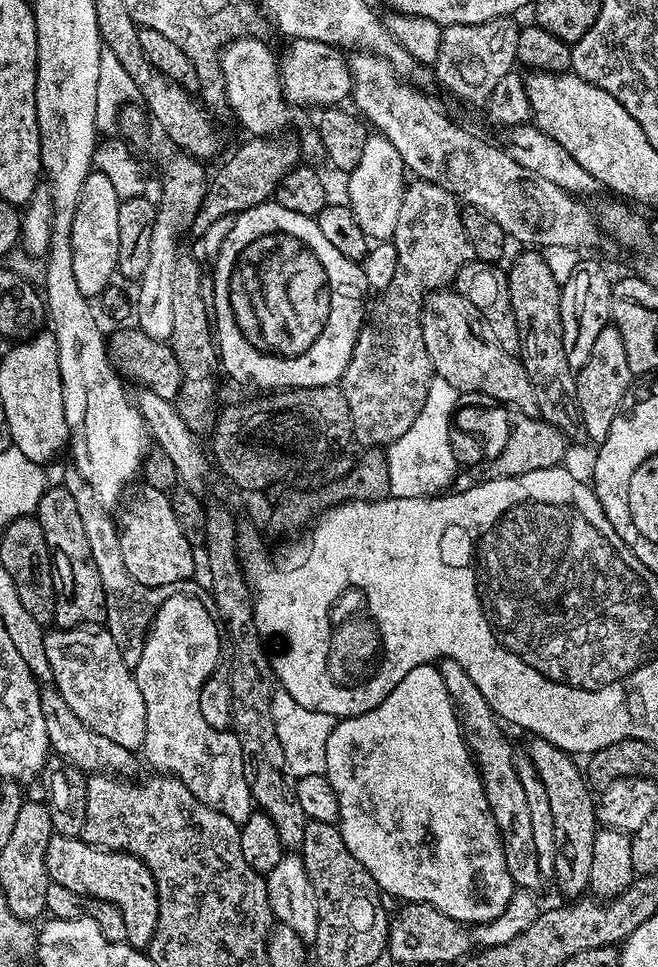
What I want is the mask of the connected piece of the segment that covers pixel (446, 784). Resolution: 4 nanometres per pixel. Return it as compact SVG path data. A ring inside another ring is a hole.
M435 663L414 666L414 670L410 670L410 674L406 674L406 678L402 678L402 682L398 682L398 686L390 690L390 694L386 694L386 699L379 706L374 706L374 710L366 710L366 714L337 719L326 743L324 775L328 777L330 786L334 786L334 794L338 794L340 811L338 827L342 834L342 842L346 842L350 854L354 854L354 858L358 858L358 862L362 862L362 866L370 870L381 893L388 895L389 892L390 895L397 896L400 902L429 904L465 926L490 922L502 915L510 906L514 885L510 878L510 870L506 868L504 839L500 836L500 827L496 825L492 808L486 802L486 790L480 772L476 769L476 761L473 760L464 741L464 734L460 731L456 707L452 705L450 694L446 690L446 682Z

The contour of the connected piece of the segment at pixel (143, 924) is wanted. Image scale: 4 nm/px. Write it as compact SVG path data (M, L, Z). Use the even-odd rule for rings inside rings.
M53 834L50 846L46 846L46 870L51 883L118 906L122 918L126 918L127 943L134 948L147 949L154 938L154 926L158 926L158 890L150 870L136 856L97 848L75 836Z

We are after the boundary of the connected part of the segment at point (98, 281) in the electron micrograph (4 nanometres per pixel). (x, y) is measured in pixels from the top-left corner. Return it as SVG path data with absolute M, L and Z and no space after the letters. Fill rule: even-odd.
M95 170L88 173L86 181L82 184L78 206L75 207L74 223L71 227L71 254L74 280L78 290L89 300L101 297L117 275L120 201L110 178Z

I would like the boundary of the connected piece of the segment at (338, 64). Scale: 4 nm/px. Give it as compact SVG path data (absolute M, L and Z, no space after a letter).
M293 39L288 53L281 55L278 60L280 80L284 94L292 104L320 104L319 106L336 106L344 99L349 99L352 91L352 69L349 61L339 47L318 42L317 40Z

